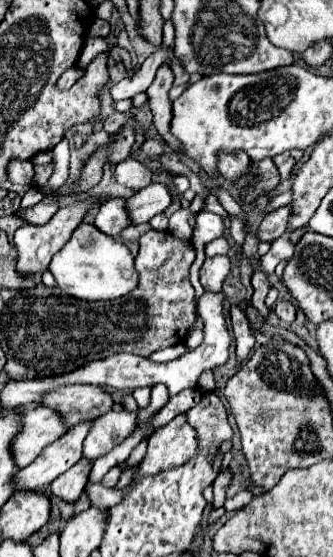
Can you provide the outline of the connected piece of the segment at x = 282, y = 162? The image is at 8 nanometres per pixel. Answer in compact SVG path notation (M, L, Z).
M288 150L288 152L284 152L284 154L274 156L274 162L276 162L278 170L280 170L280 180L282 180L282 182L290 178L290 174L292 174L296 162L302 158L302 154L304 154L302 150Z

